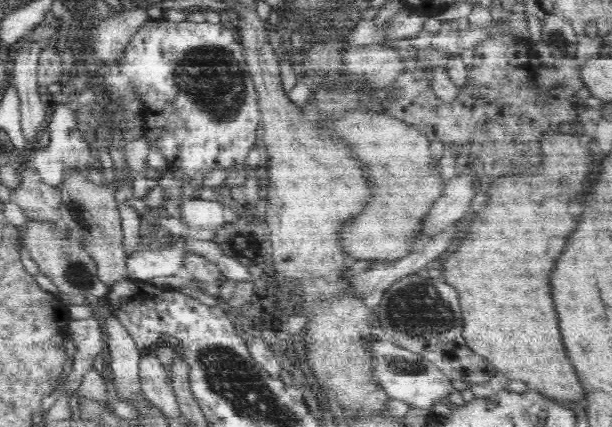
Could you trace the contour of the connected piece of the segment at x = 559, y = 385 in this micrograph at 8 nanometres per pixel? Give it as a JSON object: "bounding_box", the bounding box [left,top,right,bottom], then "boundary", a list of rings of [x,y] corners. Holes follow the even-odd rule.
{"bounding_box":[443,133,591,403],"boundary":[[[541,133],[541,141],[538,142],[543,149],[543,163],[537,173],[517,174],[516,176],[505,176],[499,181],[492,191],[483,190],[489,199],[489,205],[485,205],[475,219],[469,223],[469,233],[465,239],[461,239],[461,245],[455,253],[451,253],[443,261],[445,269],[445,281],[449,285],[457,285],[461,289],[461,309],[465,309],[464,337],[469,349],[477,355],[493,363],[499,374],[508,380],[525,382],[532,390],[535,390],[556,403],[565,401],[577,401],[583,397],[583,389],[575,377],[575,369],[571,361],[565,355],[561,335],[559,335],[559,321],[557,313],[551,301],[549,293],[549,275],[551,269],[563,251],[563,245],[567,243],[567,235],[575,229],[577,217],[567,213],[567,201],[575,197],[577,189],[581,191],[587,183],[583,181],[591,169],[591,157],[581,147],[581,139],[563,133]],[[543,179],[549,179],[553,183],[573,183],[577,181],[577,189],[573,187],[559,187],[563,189],[563,195],[553,191],[553,183],[545,183]],[[537,195],[555,195],[559,197],[557,203],[551,199],[545,199],[541,203],[527,203],[529,197]]]}

